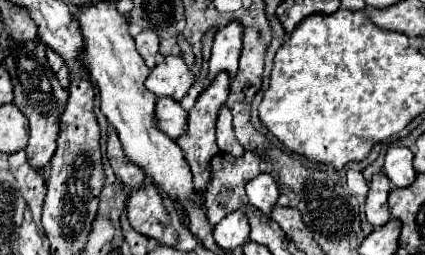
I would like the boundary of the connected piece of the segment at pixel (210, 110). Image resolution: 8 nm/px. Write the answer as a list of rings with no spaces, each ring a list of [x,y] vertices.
[[[226,71],[216,75],[216,79],[200,93],[194,107],[190,109],[188,133],[182,135],[180,139],[176,139],[176,143],[180,143],[180,149],[184,149],[184,153],[186,153],[186,161],[190,165],[190,169],[192,169],[194,187],[196,187],[198,193],[204,193],[204,185],[210,181],[210,159],[220,151],[218,145],[216,145],[216,117],[218,117],[220,107],[226,103],[230,83],[232,83],[232,77]]]

